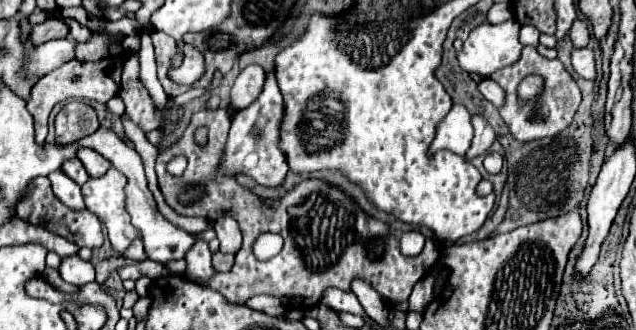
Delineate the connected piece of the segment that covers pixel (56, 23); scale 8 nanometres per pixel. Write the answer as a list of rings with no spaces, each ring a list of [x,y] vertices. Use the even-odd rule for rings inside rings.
[[[50,19],[40,25],[34,25],[28,41],[32,45],[40,45],[42,41],[48,41],[52,37],[66,37],[66,35],[68,35],[68,27],[60,19]]]

